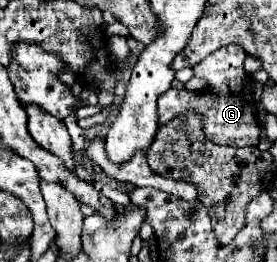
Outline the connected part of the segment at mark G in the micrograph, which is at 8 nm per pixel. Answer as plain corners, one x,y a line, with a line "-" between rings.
227,45
223,49
217,49
209,57
205,57
201,63
193,67
195,77
203,77
209,81
207,91
203,93
191,93
191,91
179,91
169,89
159,97
159,125
165,123
165,119
173,119
181,113
185,113
189,107
197,109
203,115
203,129
207,139
211,139
217,145
257,145
259,143
259,123
255,117
255,99
251,97
251,85
249,77
243,69
245,53
241,47

